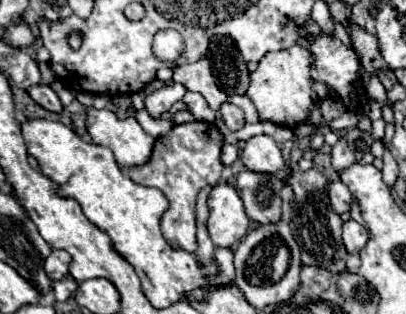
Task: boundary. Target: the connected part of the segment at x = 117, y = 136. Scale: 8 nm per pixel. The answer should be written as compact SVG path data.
M79 92L77 94L77 100L87 106L87 118L85 118L85 124L87 124L87 132L91 134L93 142L99 144L99 146L105 146L109 148L113 154L115 154L115 160L119 166L137 166L141 162L147 162L149 160L149 154L153 150L153 144L155 144L155 138L151 138L143 128L141 124L137 122L135 116L129 116L125 120L117 118L117 114L113 110L97 110L93 106L93 94L89 92Z

